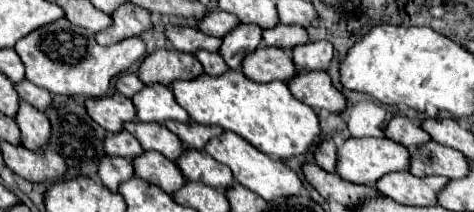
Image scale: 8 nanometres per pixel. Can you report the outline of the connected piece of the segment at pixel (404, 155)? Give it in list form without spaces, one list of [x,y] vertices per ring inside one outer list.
[[[362,137],[362,139],[346,139],[342,143],[342,147],[338,147],[338,161],[336,161],[336,173],[350,181],[350,183],[358,183],[358,185],[366,185],[366,183],[376,183],[382,175],[386,173],[394,173],[394,171],[408,171],[408,161],[410,161],[410,153],[404,145],[386,139],[386,137]]]

